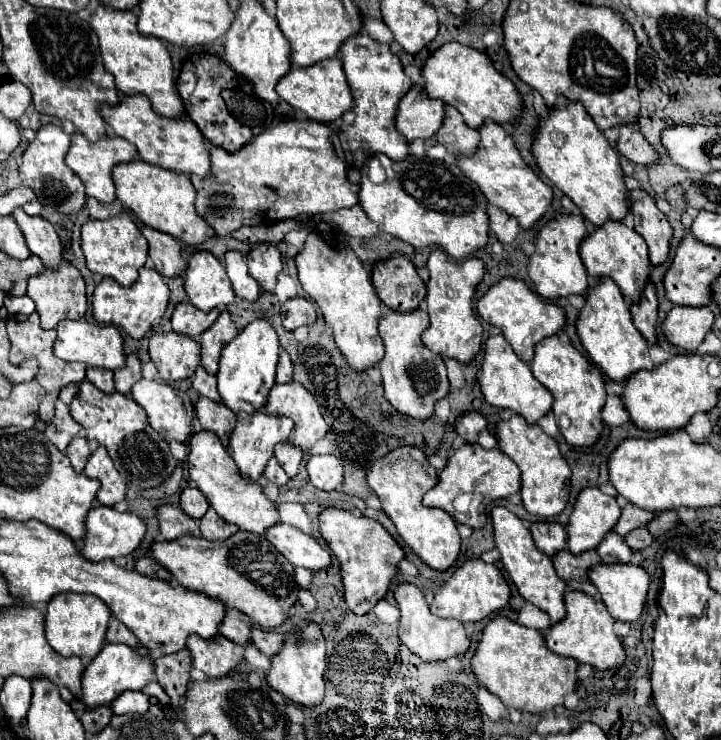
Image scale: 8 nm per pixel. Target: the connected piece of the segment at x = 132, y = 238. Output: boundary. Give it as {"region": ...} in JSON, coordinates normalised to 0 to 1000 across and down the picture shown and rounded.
{"region":[[[178,288],[150,293],[141,299],[122,299],[114,304],[114,339],[119,347],[119,361],[128,369],[141,374],[153,374],[166,385],[183,385],[191,377],[191,364],[202,355],[205,347],[205,328],[202,320],[194,315],[191,304],[183,299]]]}

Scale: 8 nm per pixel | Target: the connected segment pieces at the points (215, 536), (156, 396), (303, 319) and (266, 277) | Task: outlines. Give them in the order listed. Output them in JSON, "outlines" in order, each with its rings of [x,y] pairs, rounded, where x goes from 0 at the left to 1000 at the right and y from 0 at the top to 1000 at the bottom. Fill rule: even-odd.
{"outlines":[[[[294,685],[286,691],[286,696],[277,701],[277,718],[280,726],[288,731],[302,731],[302,728],[316,728],[319,723],[325,723],[330,715],[327,709],[311,704]]],[[[197,512],[183,523],[183,539],[202,555],[208,577],[227,596],[255,599],[264,591],[269,550],[258,531],[230,518]]],[[[419,401],[402,404],[397,418],[399,418],[399,423],[391,423],[391,436],[394,436],[397,447],[408,447],[419,439],[433,439],[438,434],[436,412]]],[[[358,328],[341,345],[347,372],[366,393],[380,393],[383,372],[391,366],[391,347],[380,328]]]]}

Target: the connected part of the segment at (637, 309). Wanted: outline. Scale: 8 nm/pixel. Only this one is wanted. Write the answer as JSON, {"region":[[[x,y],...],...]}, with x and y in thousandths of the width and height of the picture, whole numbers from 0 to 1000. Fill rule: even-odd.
{"region":[[[904,385],[896,388],[885,412],[877,412],[877,431],[882,445],[896,455],[902,466],[910,466],[910,439],[913,439],[913,404]]]}

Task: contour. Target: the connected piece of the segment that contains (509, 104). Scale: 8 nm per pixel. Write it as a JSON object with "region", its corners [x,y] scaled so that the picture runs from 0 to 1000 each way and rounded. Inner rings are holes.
{"region":[[[619,58],[591,82],[591,88],[585,91],[585,101],[591,109],[588,118],[594,128],[602,134],[613,134],[619,142],[632,145],[641,153],[644,166],[655,174],[666,174],[674,161],[699,169],[718,164],[724,155],[724,128],[705,104],[685,93],[680,77],[669,69],[638,58]]]}

